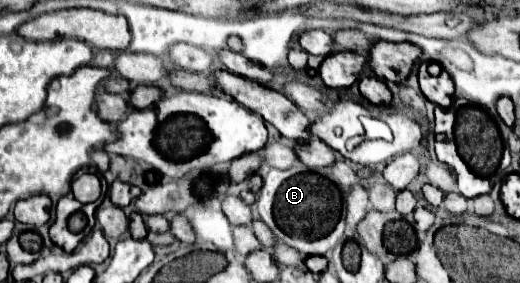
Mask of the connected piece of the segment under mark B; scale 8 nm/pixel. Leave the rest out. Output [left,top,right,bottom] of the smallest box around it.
[256,165,344,257]

